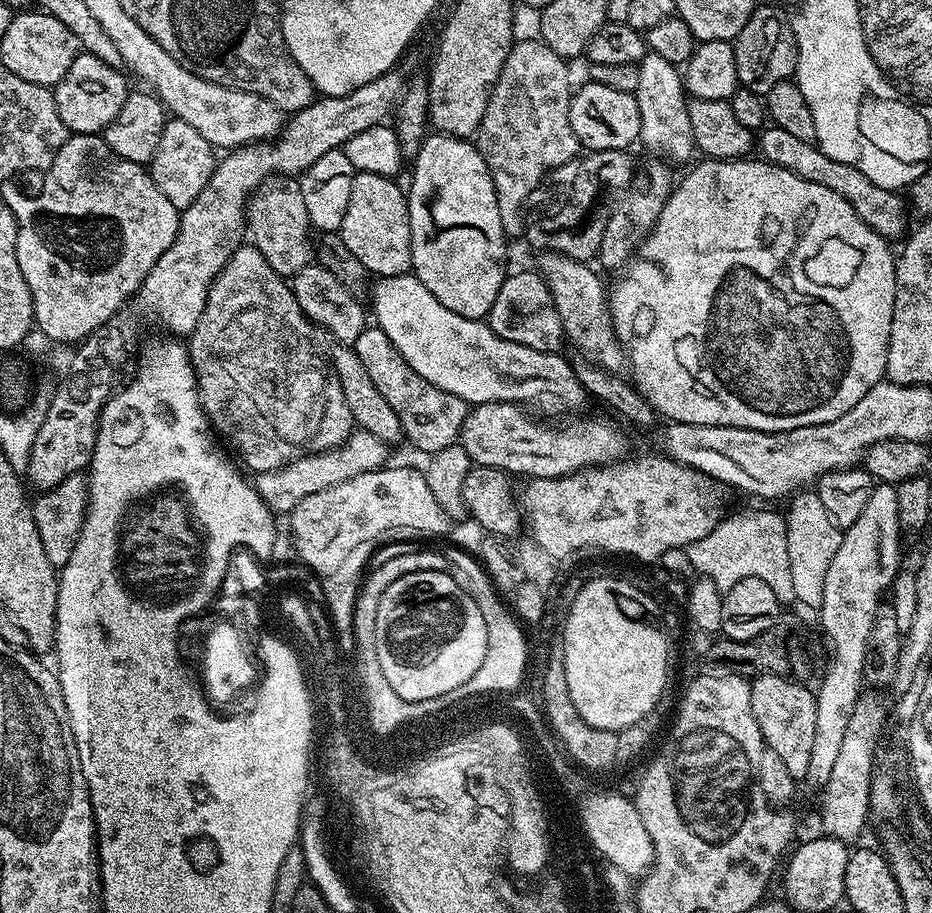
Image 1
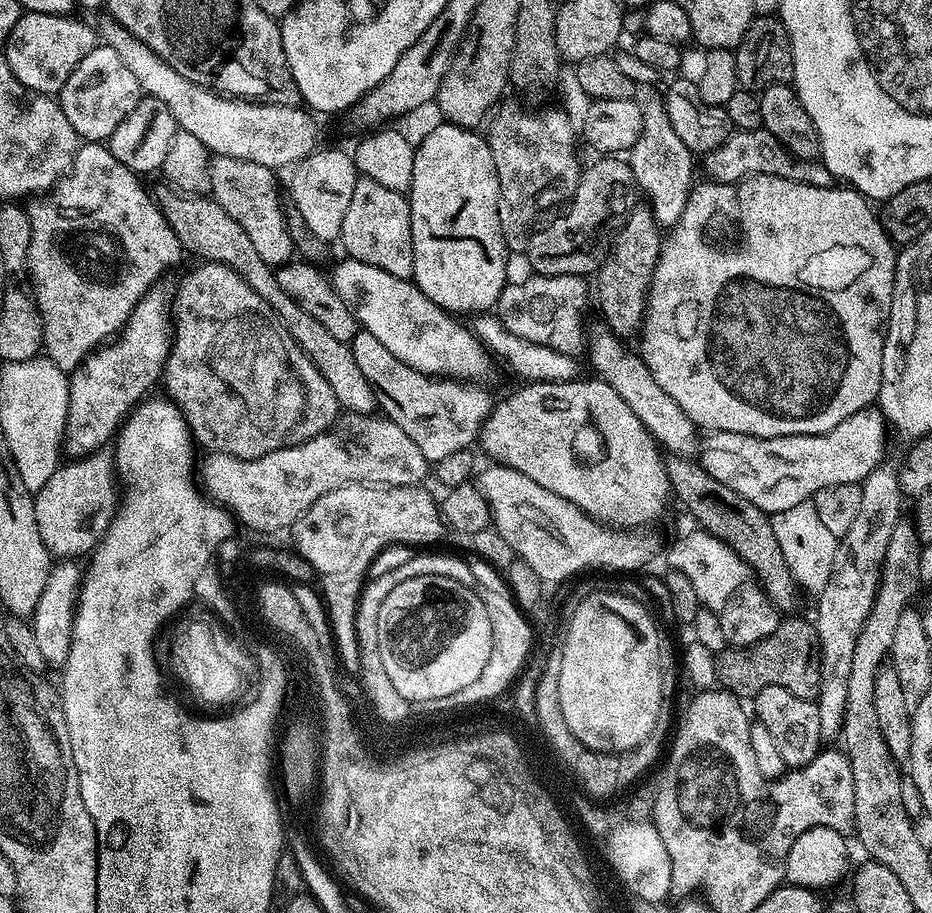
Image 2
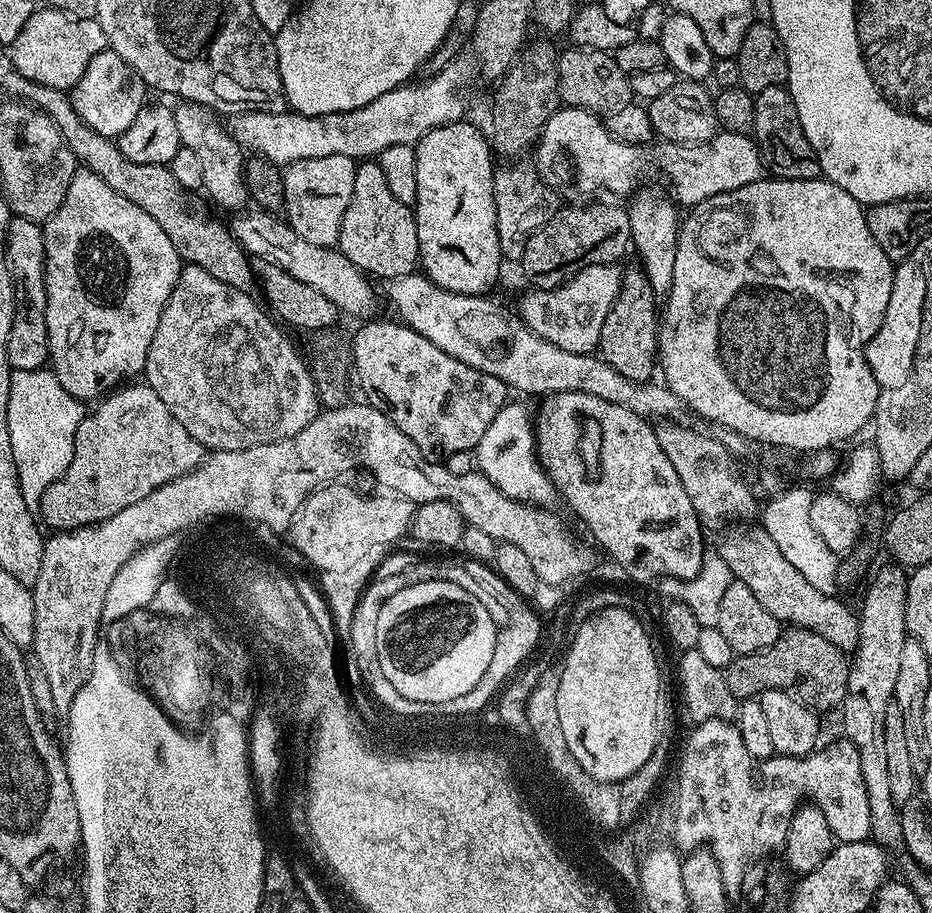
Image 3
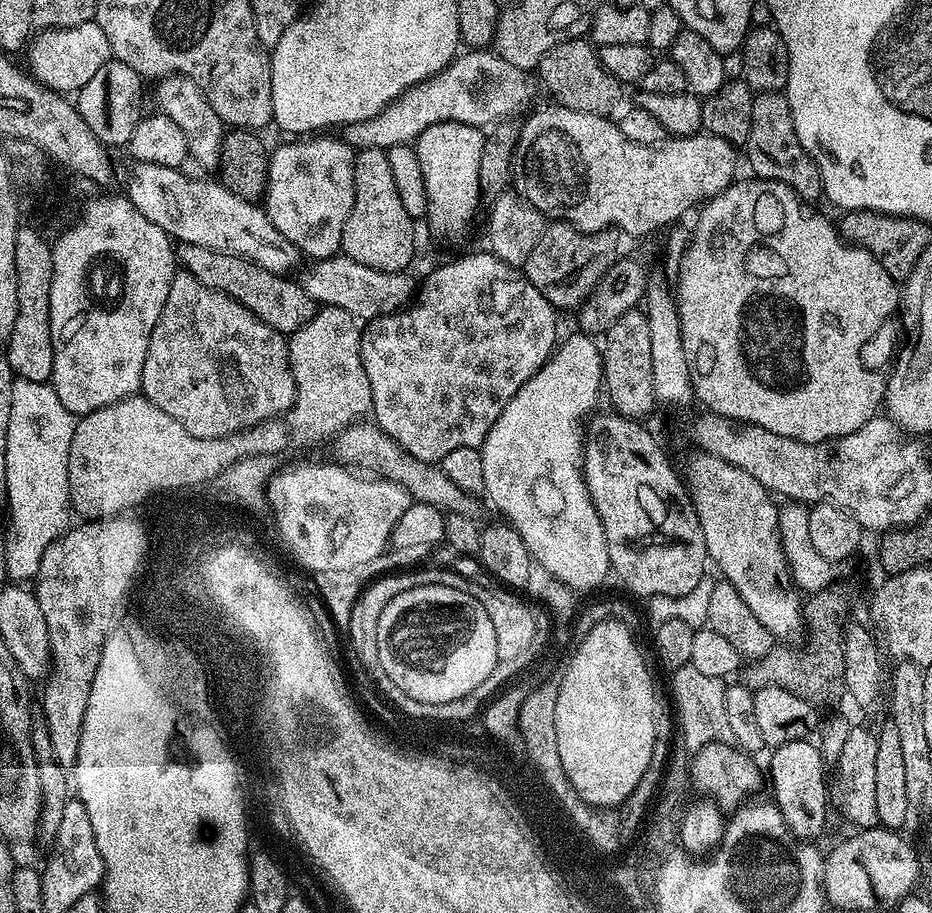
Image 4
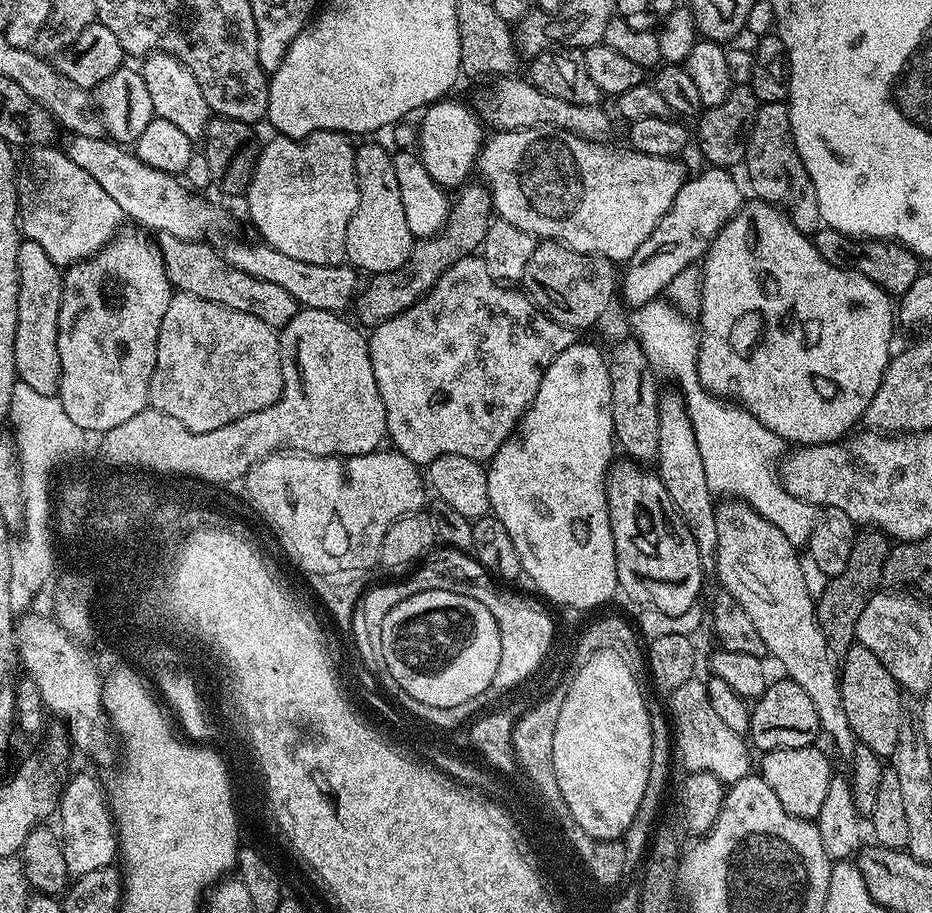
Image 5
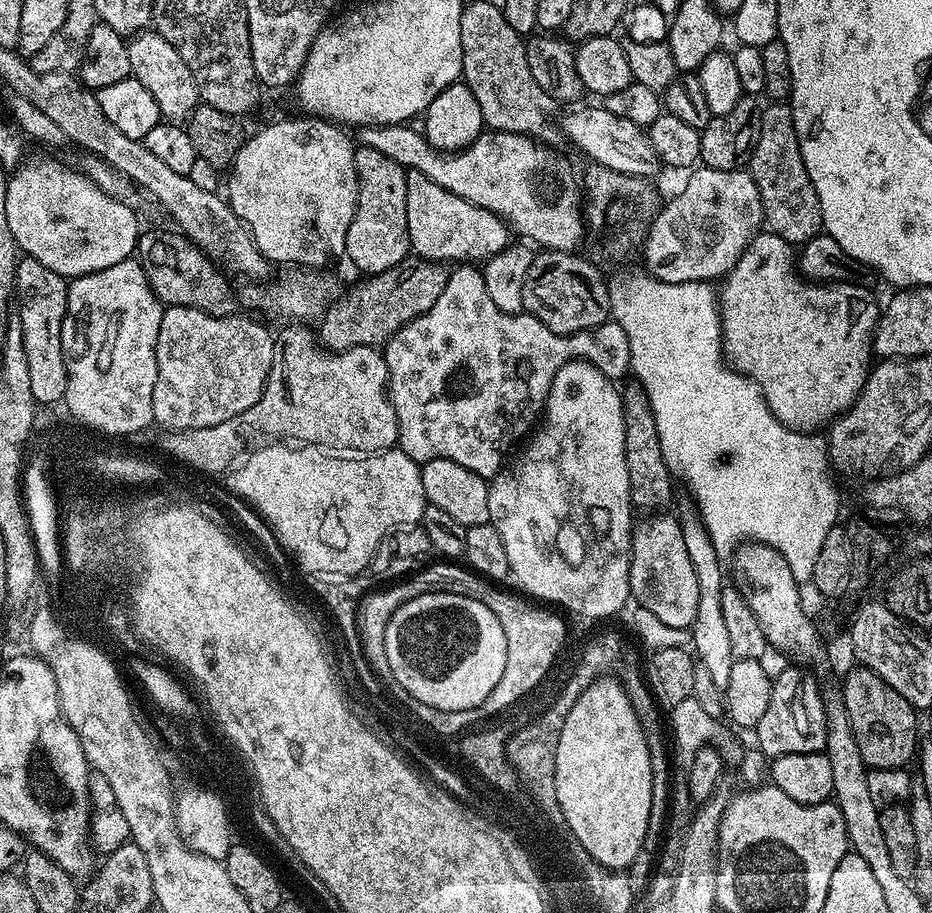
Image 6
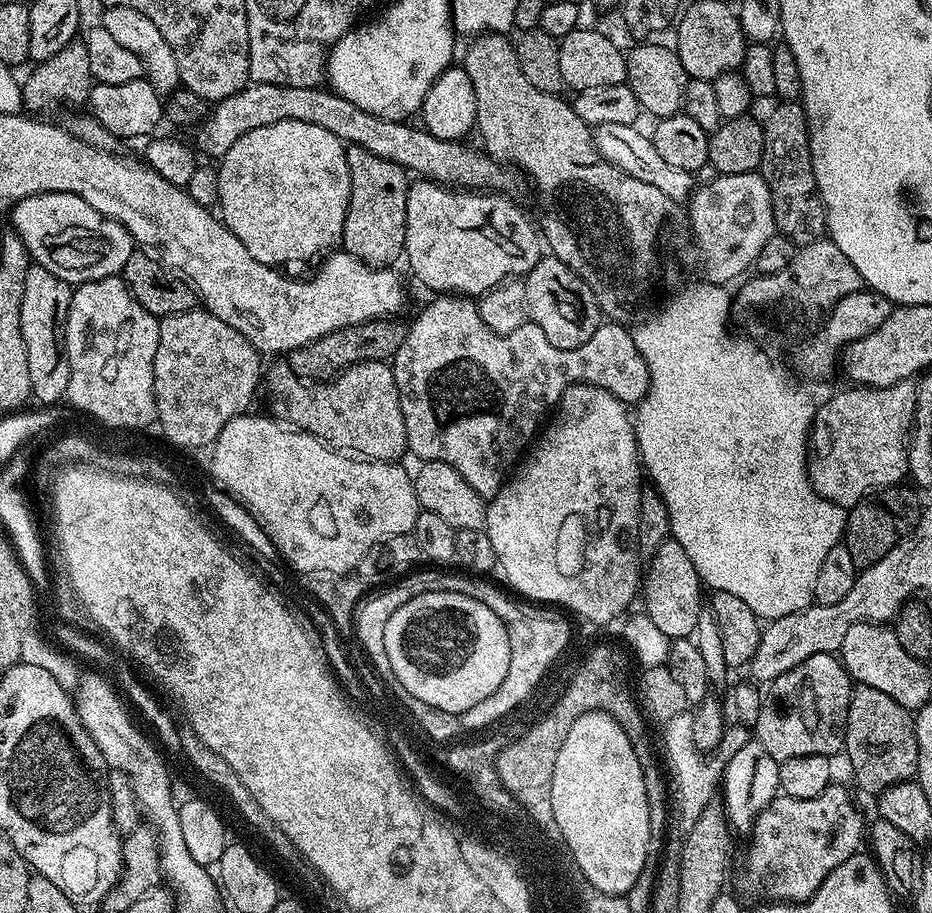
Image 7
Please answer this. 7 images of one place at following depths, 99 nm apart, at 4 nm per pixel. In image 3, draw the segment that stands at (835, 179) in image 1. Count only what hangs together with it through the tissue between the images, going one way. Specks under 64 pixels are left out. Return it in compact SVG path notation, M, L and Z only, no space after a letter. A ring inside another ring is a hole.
M717 131L714 138L701 144L670 144L663 145L664 153L660 156L660 168L668 175L672 183L675 199L681 205L695 206L706 202L706 198L726 194L730 190L738 190L738 186L750 186L750 182L761 179L765 175L766 165L760 154L760 147L756 145L752 136L743 136L737 132Z

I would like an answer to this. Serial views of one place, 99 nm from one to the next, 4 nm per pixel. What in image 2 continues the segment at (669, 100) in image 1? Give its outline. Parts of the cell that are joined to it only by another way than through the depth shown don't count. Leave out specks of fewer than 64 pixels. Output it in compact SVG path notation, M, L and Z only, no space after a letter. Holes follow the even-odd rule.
M663 101L644 104L642 130L637 142L628 151L633 183L646 194L653 221L662 228L671 228L685 210L689 194L694 186L694 154L674 132L666 116Z

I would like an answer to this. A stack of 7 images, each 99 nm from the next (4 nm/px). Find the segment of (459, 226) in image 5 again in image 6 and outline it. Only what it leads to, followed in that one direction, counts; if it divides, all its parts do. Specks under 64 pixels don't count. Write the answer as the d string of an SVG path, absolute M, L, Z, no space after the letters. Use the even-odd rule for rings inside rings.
M409 258L398 262L385 272L368 276L360 288L352 288L344 297L341 295L330 304L324 315L319 317L318 339L329 352L345 352L354 346L383 346L402 326L414 322L446 290L449 269L443 263L434 260Z

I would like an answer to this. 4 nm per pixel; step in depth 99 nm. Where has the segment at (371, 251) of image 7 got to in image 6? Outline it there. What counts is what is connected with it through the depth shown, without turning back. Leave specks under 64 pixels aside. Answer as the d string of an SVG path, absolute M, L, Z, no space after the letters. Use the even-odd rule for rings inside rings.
M357 147L354 154L354 166L358 174L358 202L354 210L354 218L350 222L350 230L346 230L346 246L344 256L358 271L373 276L379 272L398 266L398 262L409 259L412 243L406 226L406 178L408 172L394 158L386 158L379 150Z

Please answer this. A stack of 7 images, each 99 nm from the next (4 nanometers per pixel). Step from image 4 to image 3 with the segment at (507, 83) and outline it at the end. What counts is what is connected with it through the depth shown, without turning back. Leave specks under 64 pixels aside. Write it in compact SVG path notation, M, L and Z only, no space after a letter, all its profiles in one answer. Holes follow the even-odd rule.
M453 62L446 65L432 74L436 76L422 81L421 84L416 84L417 82L401 84L399 88L382 94L382 98L374 102L366 102L366 106L358 106L358 110L346 110L325 116L303 116L300 112L291 110L282 112L244 110L233 122L231 131L241 149L266 158L272 164L287 166L293 164L295 160L326 158L330 154L342 154L351 160L363 162L369 158L379 157L380 152L386 150L386 146L406 146L407 144L415 146L422 137L430 134L430 130L447 124L459 124L465 119L464 111L468 108L468 91L472 88L472 68L468 64L460 63Z

